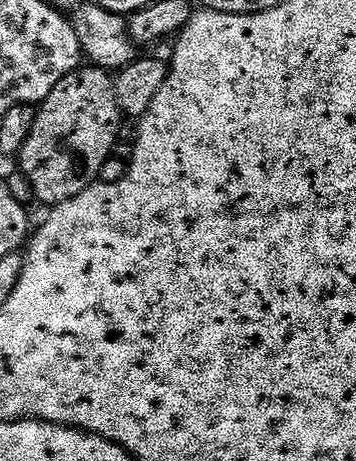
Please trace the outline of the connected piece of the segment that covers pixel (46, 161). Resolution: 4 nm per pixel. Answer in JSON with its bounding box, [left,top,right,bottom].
[17,67,124,207]

